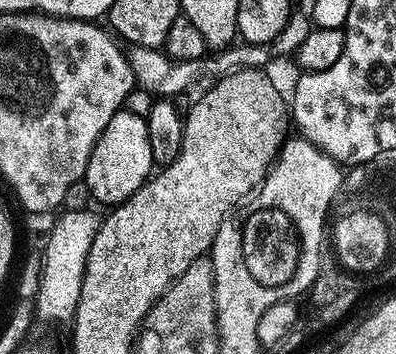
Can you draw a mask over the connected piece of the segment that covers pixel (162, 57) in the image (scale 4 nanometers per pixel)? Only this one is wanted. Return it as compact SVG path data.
M230 46L221 51L214 51L199 60L172 60L164 51L155 48L130 47L127 55L133 67L133 79L136 87L152 93L157 98L177 98L184 88L189 88L200 76L220 78L228 76L230 72L244 68L250 62L254 65L264 65L266 49L261 46Z

